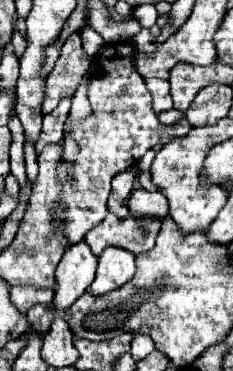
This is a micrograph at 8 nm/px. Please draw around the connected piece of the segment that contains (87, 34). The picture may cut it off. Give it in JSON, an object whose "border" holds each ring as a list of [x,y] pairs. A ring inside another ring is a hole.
{"border":[[[90,26],[82,28],[82,30],[80,30],[80,36],[82,36],[82,48],[84,48],[84,52],[86,52],[90,58],[94,58],[94,56],[98,54],[98,50],[102,50],[102,46],[104,46],[102,36],[100,36],[98,32],[94,32]]]}

